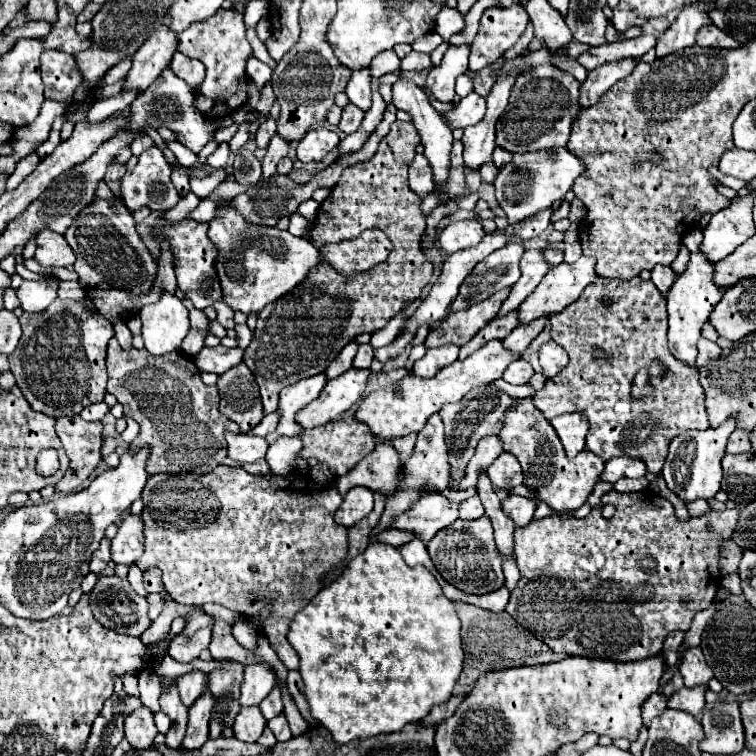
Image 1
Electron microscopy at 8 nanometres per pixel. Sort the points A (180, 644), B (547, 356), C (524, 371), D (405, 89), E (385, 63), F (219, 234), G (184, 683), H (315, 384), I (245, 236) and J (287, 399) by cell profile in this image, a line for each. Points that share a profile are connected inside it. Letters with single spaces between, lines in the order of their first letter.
A
B
C
D
E
F I
G
H J

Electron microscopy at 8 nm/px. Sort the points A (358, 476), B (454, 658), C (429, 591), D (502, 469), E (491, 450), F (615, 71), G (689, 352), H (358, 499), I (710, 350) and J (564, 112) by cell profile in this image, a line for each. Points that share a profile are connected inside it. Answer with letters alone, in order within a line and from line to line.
A
B C
D
E
F
G
H
I
J

